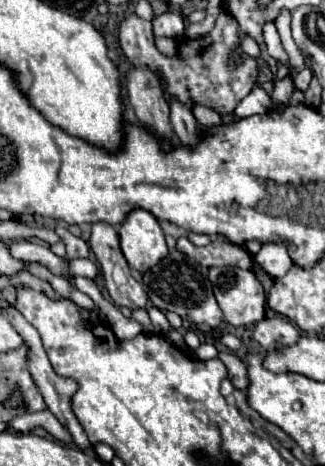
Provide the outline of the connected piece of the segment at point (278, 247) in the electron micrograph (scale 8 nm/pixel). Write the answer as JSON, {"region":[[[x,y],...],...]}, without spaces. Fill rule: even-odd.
{"region":[[[263,242],[261,250],[255,254],[255,260],[271,278],[285,276],[285,272],[293,266],[283,242]]]}

